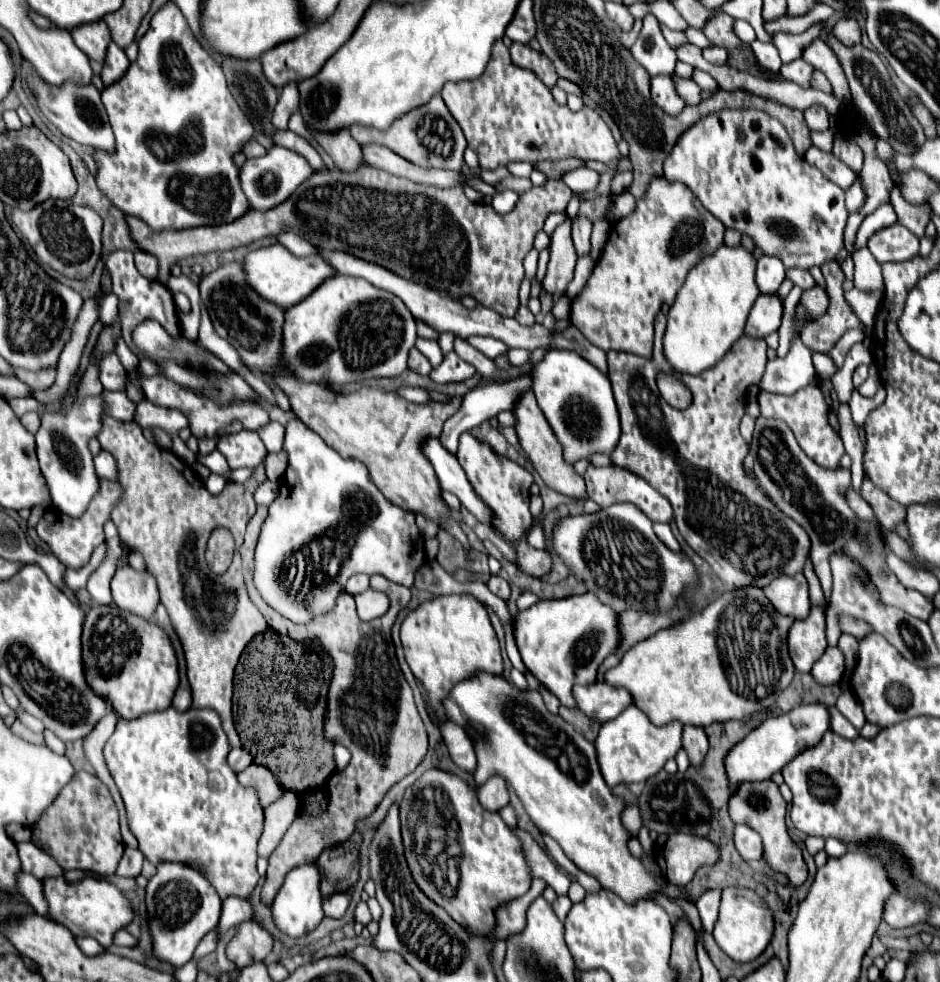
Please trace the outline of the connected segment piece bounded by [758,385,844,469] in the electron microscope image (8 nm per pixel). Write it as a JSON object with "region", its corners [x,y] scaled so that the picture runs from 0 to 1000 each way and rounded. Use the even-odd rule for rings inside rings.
{"region":[[[860,392],[860,394],[847,398],[845,402],[838,402],[838,404],[830,404],[826,400],[806,398],[806,414],[809,414],[809,423],[836,429],[840,433],[840,437],[845,439],[849,453],[872,476],[889,478],[894,474],[894,467],[898,463],[898,451],[894,447],[894,441],[881,429],[883,414],[881,414],[879,404],[877,404],[877,400],[874,400],[874,396],[870,392]]]}

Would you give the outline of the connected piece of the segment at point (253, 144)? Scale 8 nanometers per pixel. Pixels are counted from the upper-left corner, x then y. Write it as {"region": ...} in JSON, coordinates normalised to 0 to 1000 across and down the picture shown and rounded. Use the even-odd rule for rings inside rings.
{"region":[[[268,140],[266,144],[262,144],[260,146],[260,150],[257,150],[257,156],[262,158],[262,160],[277,160],[277,158],[281,158],[283,156],[283,152]]]}

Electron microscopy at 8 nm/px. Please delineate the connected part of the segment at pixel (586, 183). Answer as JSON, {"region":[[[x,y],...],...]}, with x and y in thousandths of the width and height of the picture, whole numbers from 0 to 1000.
{"region":[[[626,170],[611,172],[600,178],[600,186],[613,197],[628,197],[628,195],[634,195],[634,190],[638,186],[638,176],[632,172],[626,172]]]}

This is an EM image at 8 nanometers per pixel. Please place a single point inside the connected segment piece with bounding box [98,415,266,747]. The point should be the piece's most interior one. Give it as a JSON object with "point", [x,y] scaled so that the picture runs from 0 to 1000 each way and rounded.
{"point":[178,523]}

